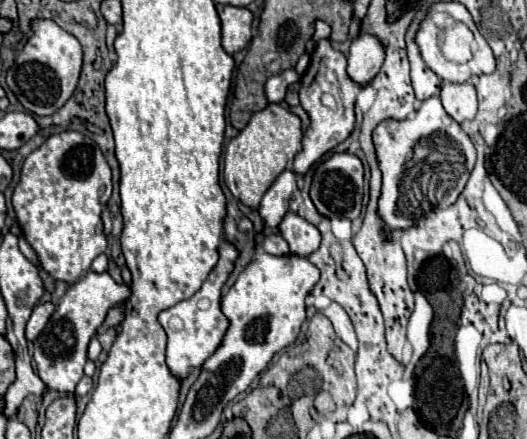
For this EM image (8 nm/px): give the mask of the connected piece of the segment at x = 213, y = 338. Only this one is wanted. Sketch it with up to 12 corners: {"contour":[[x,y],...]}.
{"contour":[[221,241],[191,299],[159,313],[179,381],[217,351],[229,321],[219,299],[239,249]]}

